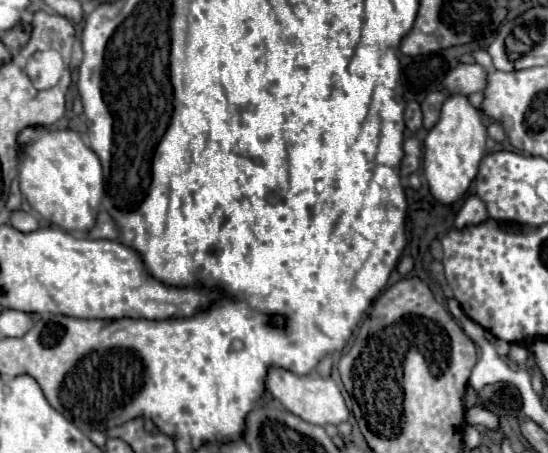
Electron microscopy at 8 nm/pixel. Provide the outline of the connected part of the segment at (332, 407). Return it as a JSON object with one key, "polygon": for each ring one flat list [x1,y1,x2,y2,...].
{"polygon":[[272,368,268,372,268,378,266,378,266,388,278,402,284,404,286,410,290,410,292,414,300,416,302,420,306,420,310,424,318,424,318,426,334,424,334,426,338,426,340,422,346,422,350,416,346,402,340,394,340,388,334,384,332,378,320,378,318,374,298,376,298,374,292,374,288,370,282,370,282,368]]}

